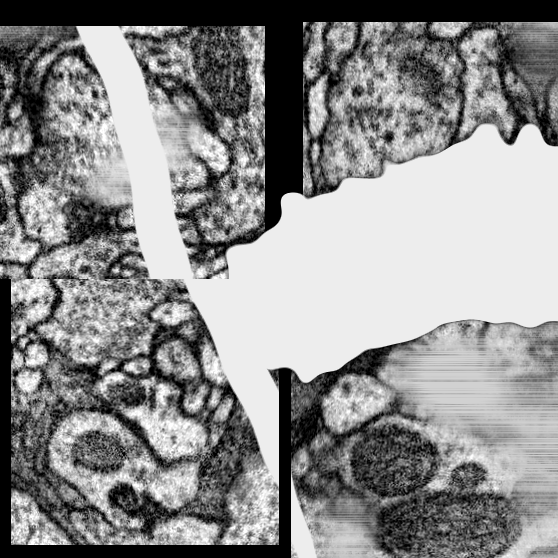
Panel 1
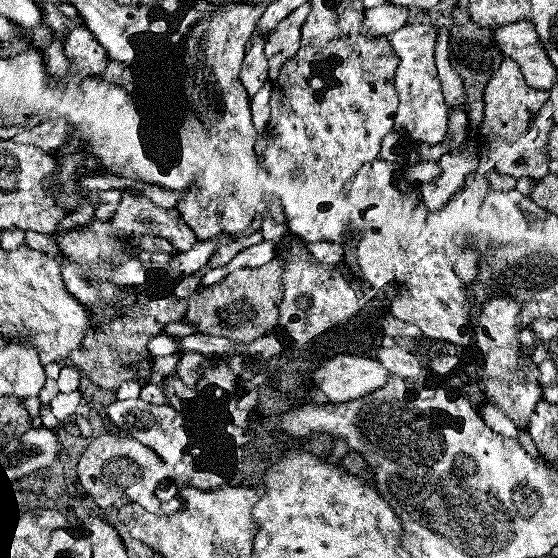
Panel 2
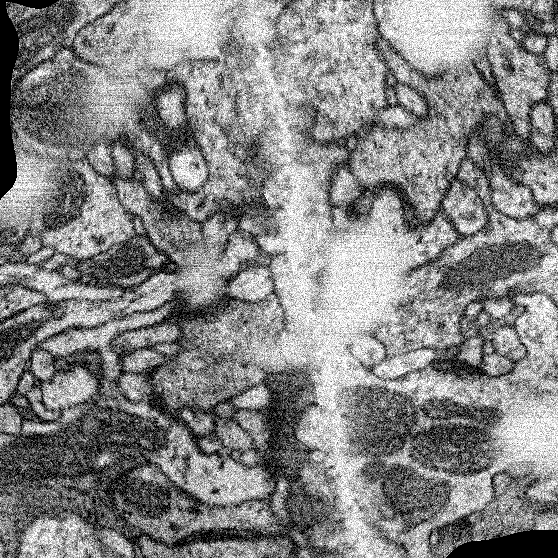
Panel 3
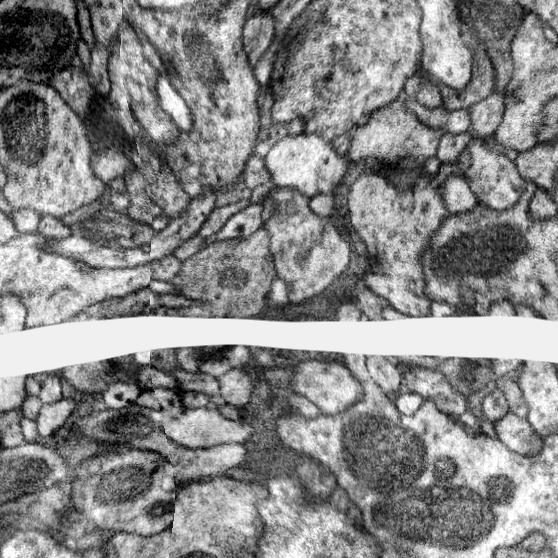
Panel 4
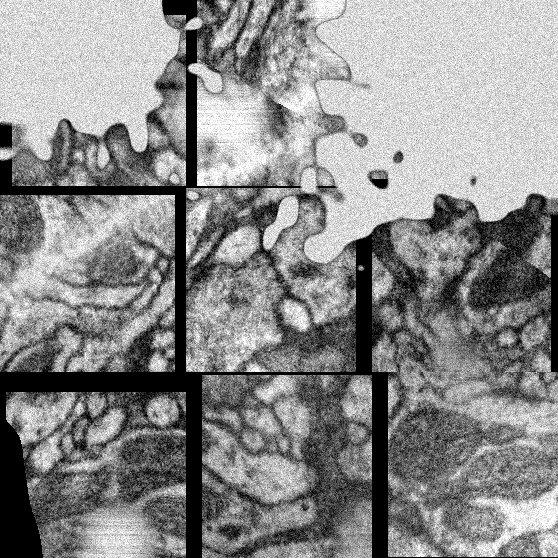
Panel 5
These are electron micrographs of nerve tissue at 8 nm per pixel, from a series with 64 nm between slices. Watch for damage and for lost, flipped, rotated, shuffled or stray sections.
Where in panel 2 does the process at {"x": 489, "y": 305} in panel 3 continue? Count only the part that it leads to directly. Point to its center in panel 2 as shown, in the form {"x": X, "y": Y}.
{"x": 546, "y": 330}

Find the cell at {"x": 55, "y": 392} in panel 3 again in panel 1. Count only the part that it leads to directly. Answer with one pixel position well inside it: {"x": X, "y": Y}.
{"x": 28, "y": 382}

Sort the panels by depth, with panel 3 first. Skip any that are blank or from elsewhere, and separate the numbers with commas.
3, 5, 4, 2, 1

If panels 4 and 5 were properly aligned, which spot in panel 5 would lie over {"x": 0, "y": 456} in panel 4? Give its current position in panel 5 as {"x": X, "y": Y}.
{"x": 38, "y": 480}

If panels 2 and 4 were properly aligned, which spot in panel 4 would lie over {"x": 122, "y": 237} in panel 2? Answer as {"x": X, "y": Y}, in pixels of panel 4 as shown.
{"x": 131, "y": 228}

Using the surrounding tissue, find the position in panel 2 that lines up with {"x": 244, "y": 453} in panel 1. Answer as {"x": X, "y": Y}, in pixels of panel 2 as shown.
{"x": 270, "y": 436}

